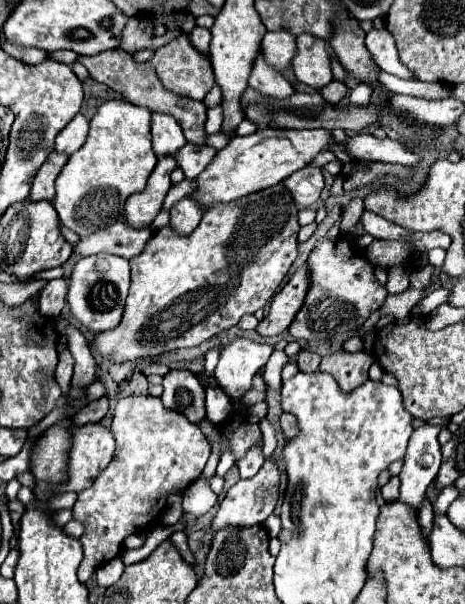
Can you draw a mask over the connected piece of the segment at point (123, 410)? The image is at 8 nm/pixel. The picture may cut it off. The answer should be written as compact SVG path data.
M152 395L120 399L114 407L112 433L116 451L110 465L96 477L92 487L78 493L74 505L74 519L86 529L80 537L84 547L84 559L78 567L80 583L86 583L100 565L114 559L128 535L158 525L168 495L178 487L188 487L210 457L210 445L202 431L184 413L166 409L160 397Z

